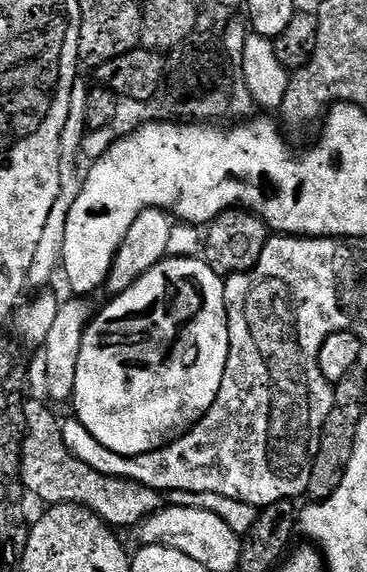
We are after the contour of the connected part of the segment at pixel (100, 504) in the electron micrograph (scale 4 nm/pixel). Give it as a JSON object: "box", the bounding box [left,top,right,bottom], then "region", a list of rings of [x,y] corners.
{"box":[22,398,163,529],"region":[[[27,398],[24,410],[26,437],[22,444],[22,474],[32,480],[33,490],[39,500],[43,499],[43,504],[75,503],[87,507],[115,529],[132,529],[149,515],[155,515],[162,510],[163,492],[153,491],[150,487],[132,483],[115,475],[105,475],[92,469],[90,465],[84,465],[84,461],[75,459],[64,445],[60,419],[57,419],[40,400]]]}

